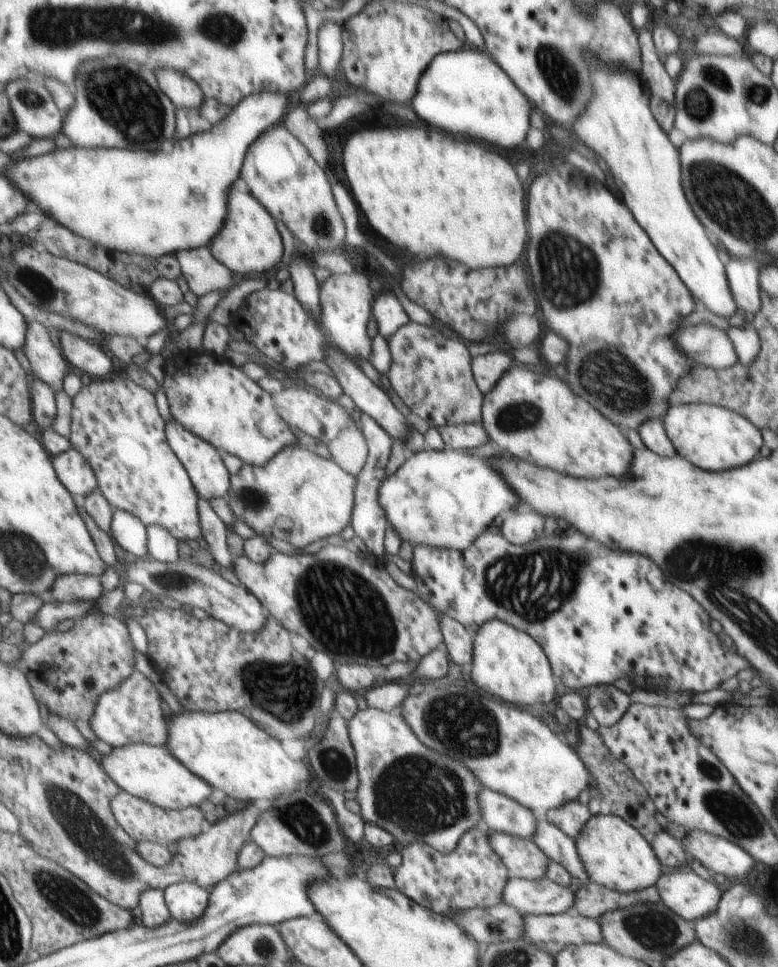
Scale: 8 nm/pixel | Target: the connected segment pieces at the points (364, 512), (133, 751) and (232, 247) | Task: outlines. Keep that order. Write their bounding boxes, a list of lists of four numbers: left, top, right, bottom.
[[350,413,391,550],[99,743,212,810],[212,187,285,277]]

